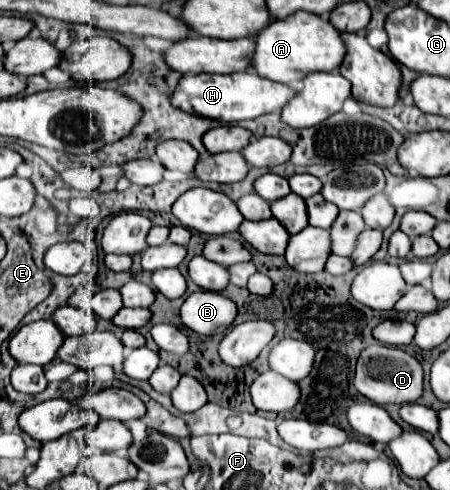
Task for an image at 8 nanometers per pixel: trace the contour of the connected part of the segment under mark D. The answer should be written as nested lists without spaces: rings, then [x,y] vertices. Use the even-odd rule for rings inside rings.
[[[369,346],[361,352],[355,370],[355,388],[369,398],[371,402],[385,406],[385,404],[409,404],[417,402],[423,394],[423,368],[417,358],[407,354],[395,346]]]

